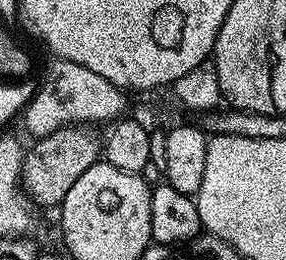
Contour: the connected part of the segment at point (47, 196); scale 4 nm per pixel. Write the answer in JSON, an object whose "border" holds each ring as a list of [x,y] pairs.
{"border":[[[69,125],[35,140],[31,144],[33,147],[27,148],[24,167],[20,171],[22,190],[37,208],[59,208],[74,181],[78,181],[78,177],[101,158],[102,143],[99,138],[96,140],[92,131],[95,130],[88,125]]]}

